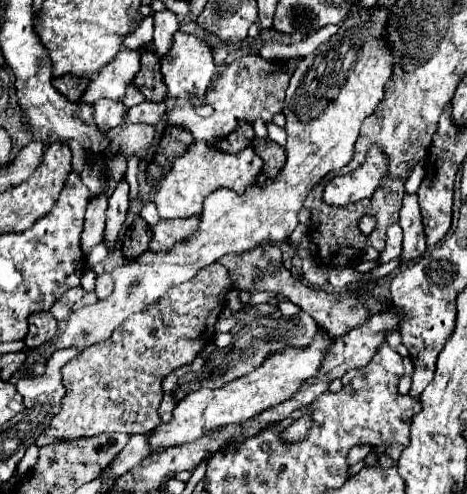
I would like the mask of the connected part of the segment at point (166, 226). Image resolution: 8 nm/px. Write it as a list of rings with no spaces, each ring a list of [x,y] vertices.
[[[188,217],[188,219],[164,219],[160,221],[152,231],[154,237],[150,241],[150,251],[170,251],[176,243],[186,241],[198,231],[200,217]]]

